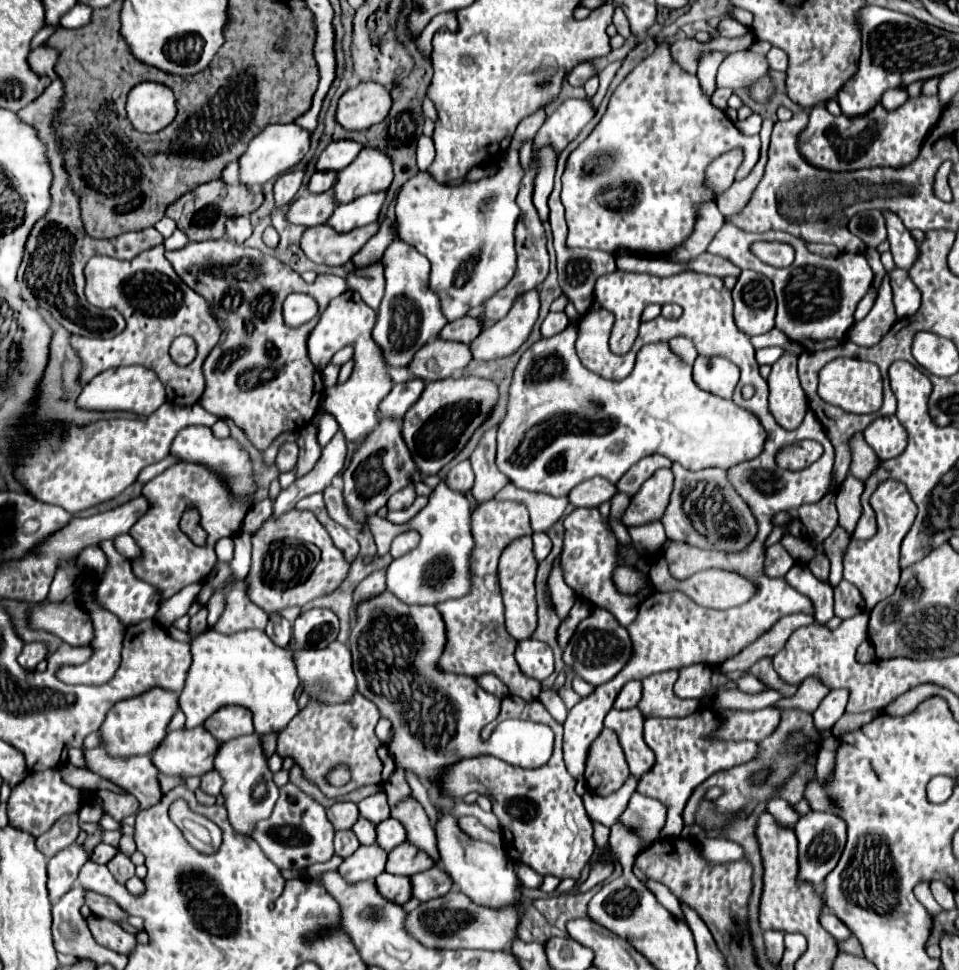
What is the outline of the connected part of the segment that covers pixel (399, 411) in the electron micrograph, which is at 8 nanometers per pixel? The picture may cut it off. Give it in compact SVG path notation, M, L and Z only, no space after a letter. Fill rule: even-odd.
M410 379L408 383L398 383L392 387L392 391L382 399L378 407L378 417L380 419L390 419L390 421L400 421L402 415L418 401L420 393L424 391L424 381L422 379Z

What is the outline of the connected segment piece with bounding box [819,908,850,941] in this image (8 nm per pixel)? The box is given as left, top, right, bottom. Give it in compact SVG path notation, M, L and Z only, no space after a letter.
M827 908L822 911L820 915L820 923L822 927L830 934L834 939L838 941L844 941L850 937L850 929L846 927L834 914L832 914Z

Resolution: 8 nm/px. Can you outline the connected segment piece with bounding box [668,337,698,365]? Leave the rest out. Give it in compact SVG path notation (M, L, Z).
M674 337L670 343L670 349L684 361L684 363L688 363L688 365L692 365L694 363L694 359L696 359L696 349L694 349L694 345L690 343L690 341L686 341L686 337Z

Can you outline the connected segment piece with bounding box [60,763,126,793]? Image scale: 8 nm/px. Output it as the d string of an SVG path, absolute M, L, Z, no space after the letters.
M67 763L61 767L60 773L66 783L76 788L86 788L90 790L99 790L100 788L110 789L116 793L125 793L126 791L111 781L100 777L99 775L80 769Z

